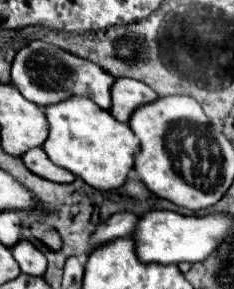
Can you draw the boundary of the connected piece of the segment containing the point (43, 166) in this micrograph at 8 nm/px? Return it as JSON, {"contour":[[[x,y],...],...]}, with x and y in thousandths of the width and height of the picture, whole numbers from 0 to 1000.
{"contour":[[[141,512],[141,519],[124,519],[90,554],[107,561],[107,574],[115,574],[141,602],[158,602],[158,609],[209,623],[209,630],[295,637],[295,630],[321,623],[321,609],[312,609],[303,595],[286,595],[278,581],[226,567],[226,561],[209,554],[209,540],[192,533],[184,512]]]}

